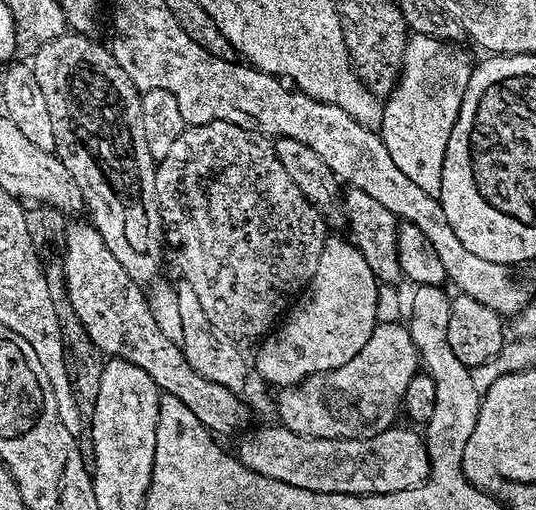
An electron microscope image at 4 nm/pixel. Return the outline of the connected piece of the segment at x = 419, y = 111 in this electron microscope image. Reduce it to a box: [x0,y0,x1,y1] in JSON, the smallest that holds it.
[381,34,473,193]

